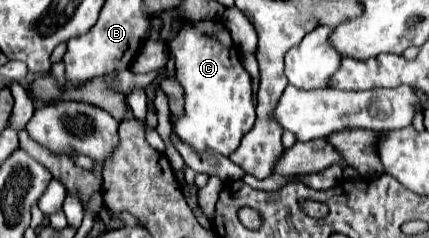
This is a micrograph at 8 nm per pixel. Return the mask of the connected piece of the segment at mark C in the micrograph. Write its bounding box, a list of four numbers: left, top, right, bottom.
[168,21,256,155]

